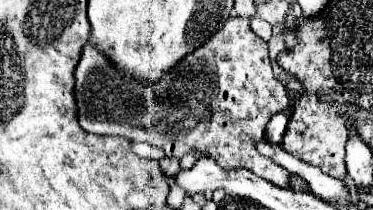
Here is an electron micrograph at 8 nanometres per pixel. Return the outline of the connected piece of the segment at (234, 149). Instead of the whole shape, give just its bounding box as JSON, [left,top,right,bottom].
[75,18,291,188]

